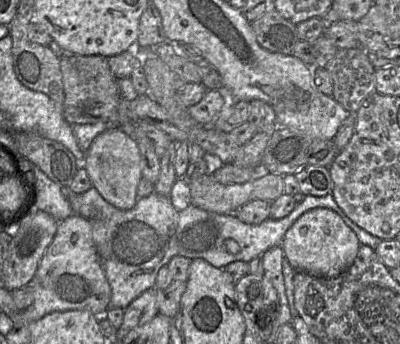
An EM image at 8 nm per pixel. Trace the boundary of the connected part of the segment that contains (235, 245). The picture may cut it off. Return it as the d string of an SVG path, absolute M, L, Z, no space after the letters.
M94 186L79 194L83 203L94 206L99 218L92 223L92 237L100 264L111 288L109 308L126 309L142 293L155 288L158 271L166 266L173 257L184 256L190 260L200 258L216 268L223 269L235 261L250 262L262 256L275 246L282 246L288 229L306 212L325 208L337 213L344 223L354 231L362 245L376 250L382 240L371 235L350 220L337 205L332 194L324 197L303 196L295 209L285 218L268 218L258 225L242 222L236 214L216 214L190 204L185 210L178 211L168 196L153 192L139 198L135 207L120 210L108 203Z

